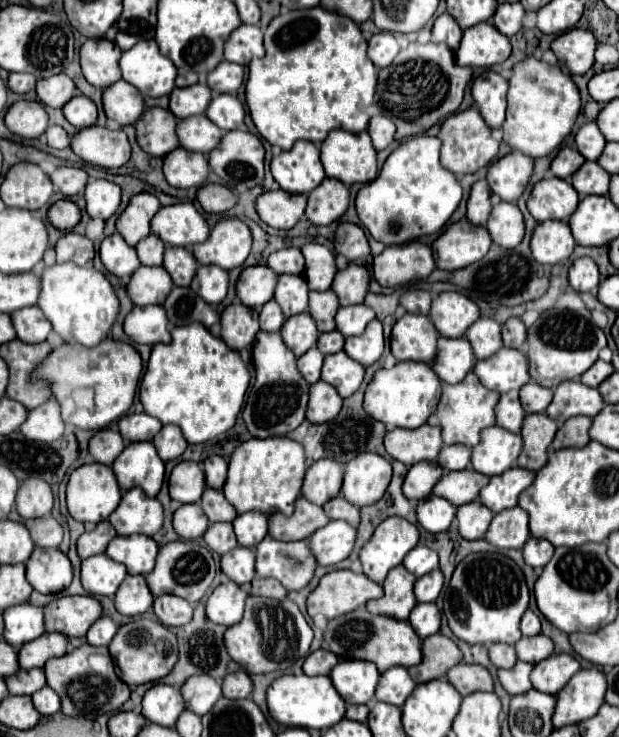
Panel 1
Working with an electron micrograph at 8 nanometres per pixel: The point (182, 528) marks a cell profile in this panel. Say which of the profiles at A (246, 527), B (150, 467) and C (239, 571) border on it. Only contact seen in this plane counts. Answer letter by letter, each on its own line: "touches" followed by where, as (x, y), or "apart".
A: apart
B: apart
C: apart

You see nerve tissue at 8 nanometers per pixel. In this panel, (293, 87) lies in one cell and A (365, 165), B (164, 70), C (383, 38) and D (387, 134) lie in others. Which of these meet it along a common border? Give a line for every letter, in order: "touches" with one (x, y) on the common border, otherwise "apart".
A: touches (341, 129)
B: apart
C: touches (367, 53)
D: touches (368, 122)

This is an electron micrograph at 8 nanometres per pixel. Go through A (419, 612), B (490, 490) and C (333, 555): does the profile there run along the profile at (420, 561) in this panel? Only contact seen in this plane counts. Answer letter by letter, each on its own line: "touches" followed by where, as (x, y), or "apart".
A: apart
B: apart
C: apart

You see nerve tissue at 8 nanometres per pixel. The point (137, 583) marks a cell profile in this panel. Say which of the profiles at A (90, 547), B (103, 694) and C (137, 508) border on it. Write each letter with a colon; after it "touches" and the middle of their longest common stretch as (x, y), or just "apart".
A: apart
B: apart
C: apart

